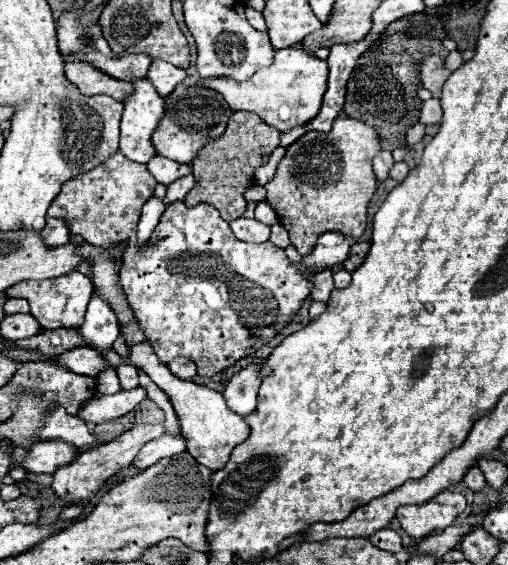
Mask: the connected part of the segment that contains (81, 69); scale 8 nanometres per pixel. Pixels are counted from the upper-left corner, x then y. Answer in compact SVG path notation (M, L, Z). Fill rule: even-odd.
M64 54L64 72L72 84L76 84L82 94L108 94L116 100L122 100L132 86L124 80L110 78L106 72L96 70L90 62L82 60L78 54Z

